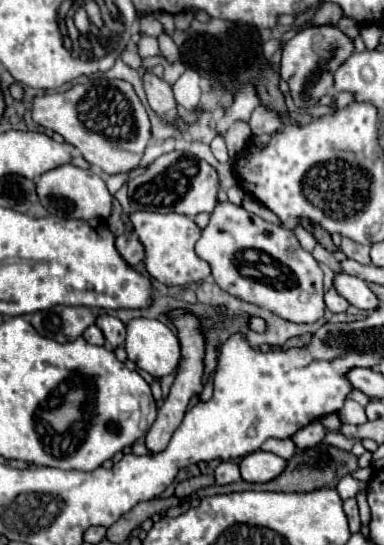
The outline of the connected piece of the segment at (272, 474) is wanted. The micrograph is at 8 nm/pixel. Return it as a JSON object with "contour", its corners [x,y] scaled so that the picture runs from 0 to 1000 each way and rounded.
{"contour":[[[669,826],[633,837],[622,862],[628,862],[628,877],[643,884],[701,884],[706,877],[721,877],[737,866],[742,851],[747,848],[721,833]]]}

